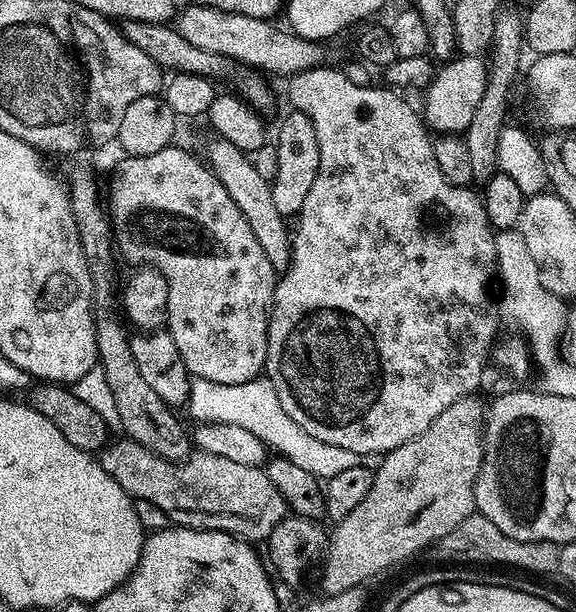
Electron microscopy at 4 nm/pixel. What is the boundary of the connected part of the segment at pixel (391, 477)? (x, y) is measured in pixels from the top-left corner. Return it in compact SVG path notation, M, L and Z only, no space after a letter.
M463 398L455 402L452 406L448 406L448 410L444 410L444 414L440 414L440 418L436 418L436 422L432 422L432 426L428 426L428 430L424 430L424 434L420 434L416 438L412 438L408 442L401 444L396 450L385 453L381 457L382 465L376 468L374 472L374 481L372 482L372 490L368 490L368 498L364 498L364 502L360 502L360 506L356 506L356 510L352 510L352 514L348 514L343 520L337 521L334 537L330 540L330 553L326 556L326 573L322 576L322 592L333 594L335 592L343 592L348 588L356 588L365 585L365 580L370 580L373 576L381 574L385 568L390 568L393 564L398 564L401 560L406 560L409 556L417 554L421 548L426 548L429 544L445 541L446 536L450 532L456 530L456 526L460 526L460 522L464 522L464 518L468 518L474 511L474 483L478 480L478 475L482 472L482 428L484 432L484 406L478 398Z

